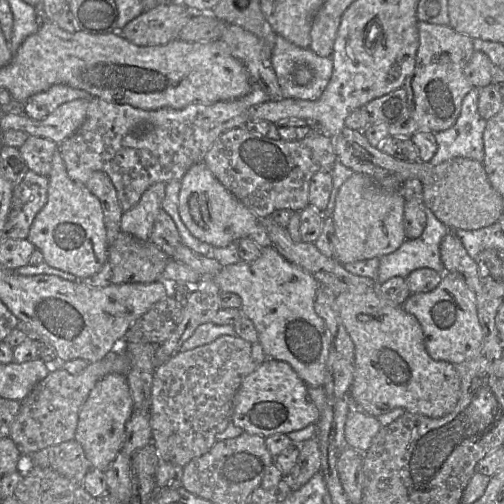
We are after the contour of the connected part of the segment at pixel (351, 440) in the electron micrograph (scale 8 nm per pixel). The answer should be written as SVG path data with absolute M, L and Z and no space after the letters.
M351 410L345 424L345 444L357 451L366 452L383 426L375 416L361 410Z

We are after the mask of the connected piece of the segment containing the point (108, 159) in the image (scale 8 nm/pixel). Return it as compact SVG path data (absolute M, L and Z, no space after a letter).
M91 97L85 121L58 150L68 176L85 184L92 173L106 173L116 191L122 210L128 211L142 194L158 182L181 181L195 164L203 162L214 141L230 129L245 127L251 121L249 108L240 100L211 104L190 104L182 109L145 110L128 104Z

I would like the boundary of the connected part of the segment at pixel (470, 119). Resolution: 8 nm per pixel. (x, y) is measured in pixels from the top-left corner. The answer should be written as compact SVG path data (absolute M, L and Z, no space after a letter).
M472 88L463 98L455 124L447 130L434 133L438 149L428 162L430 165L437 166L454 158L483 162L486 120L478 113L478 95L479 89Z

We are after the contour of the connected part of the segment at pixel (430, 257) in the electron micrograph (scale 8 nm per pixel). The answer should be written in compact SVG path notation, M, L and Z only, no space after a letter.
M426 206L424 212L426 226L422 235L417 239L406 239L396 251L379 258L376 285L383 284L393 277L406 278L421 268L433 269L440 274L445 273L440 256L440 245L450 229Z

